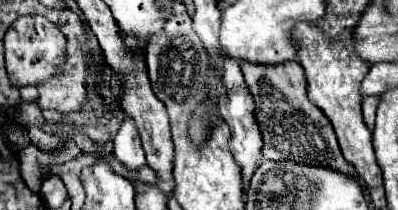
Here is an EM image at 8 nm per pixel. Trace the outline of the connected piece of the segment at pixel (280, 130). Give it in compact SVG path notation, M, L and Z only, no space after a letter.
M286 61L280 65L252 65L242 63L242 73L246 85L256 103L256 121L260 133L264 135L264 159L270 161L294 161L304 165L328 167L356 179L362 189L366 189L364 181L356 177L354 167L342 157L338 147L334 129L326 115L308 101L306 97L306 77L304 69L300 69L298 61Z

